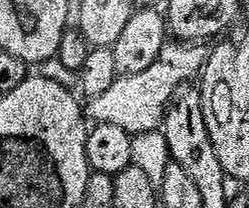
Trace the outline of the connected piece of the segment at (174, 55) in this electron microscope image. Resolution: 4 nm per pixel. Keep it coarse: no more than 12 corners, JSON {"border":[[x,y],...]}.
{"border":[[167,43],[139,75],[118,76],[88,120],[130,135],[160,130],[210,50]]}

